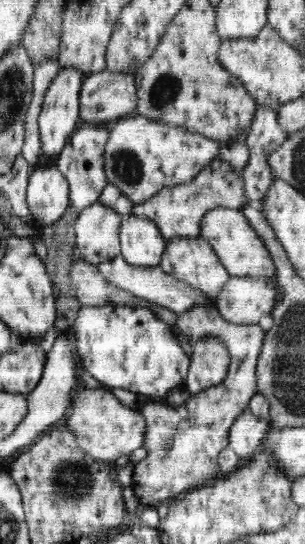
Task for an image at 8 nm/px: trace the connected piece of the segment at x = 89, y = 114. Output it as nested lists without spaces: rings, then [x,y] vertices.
[[[105,69],[102,72],[87,75],[82,81],[79,92],[80,121],[95,125],[110,125],[123,117],[135,115],[136,87],[134,74],[110,72]]]

